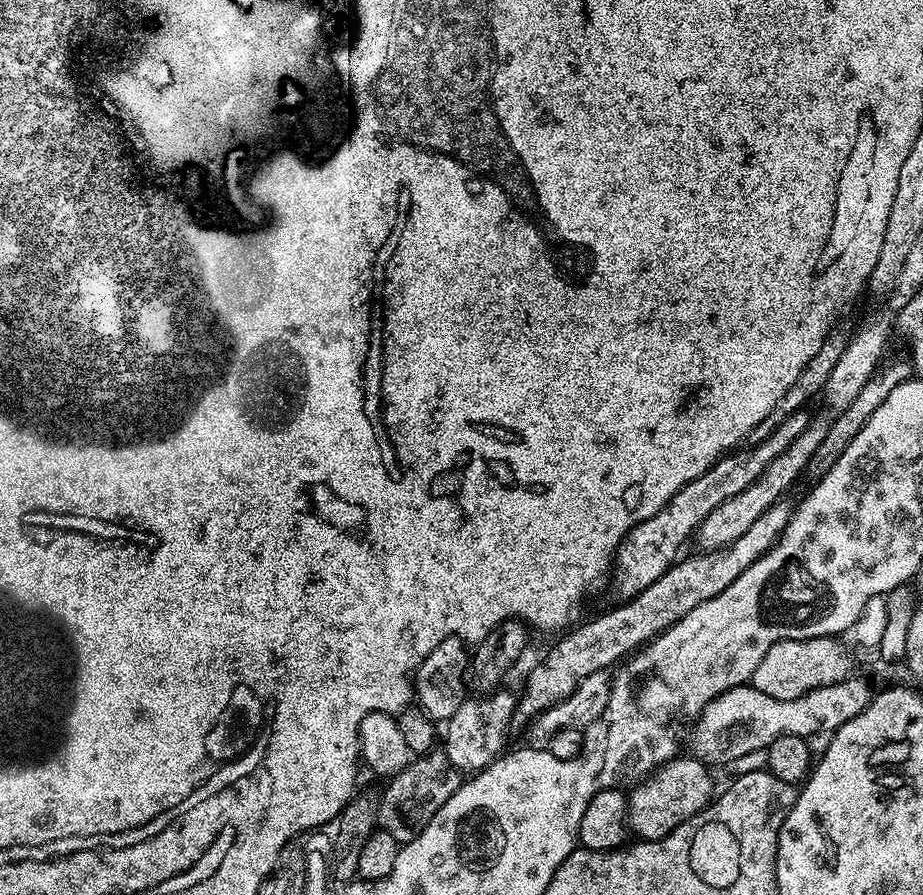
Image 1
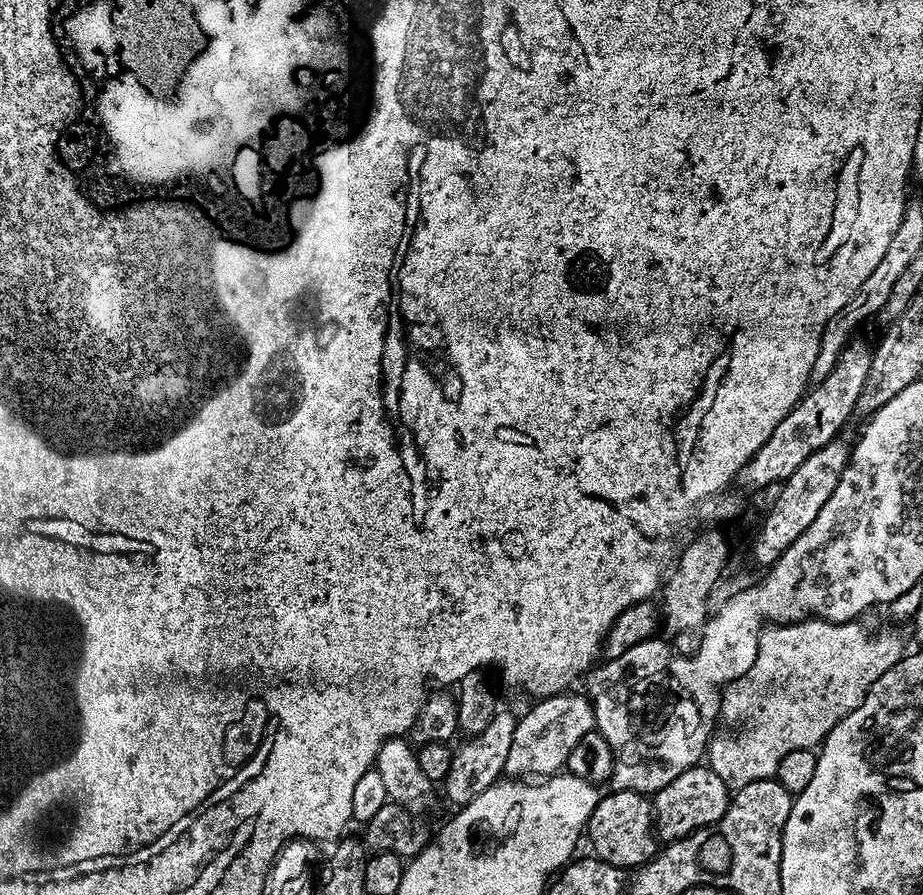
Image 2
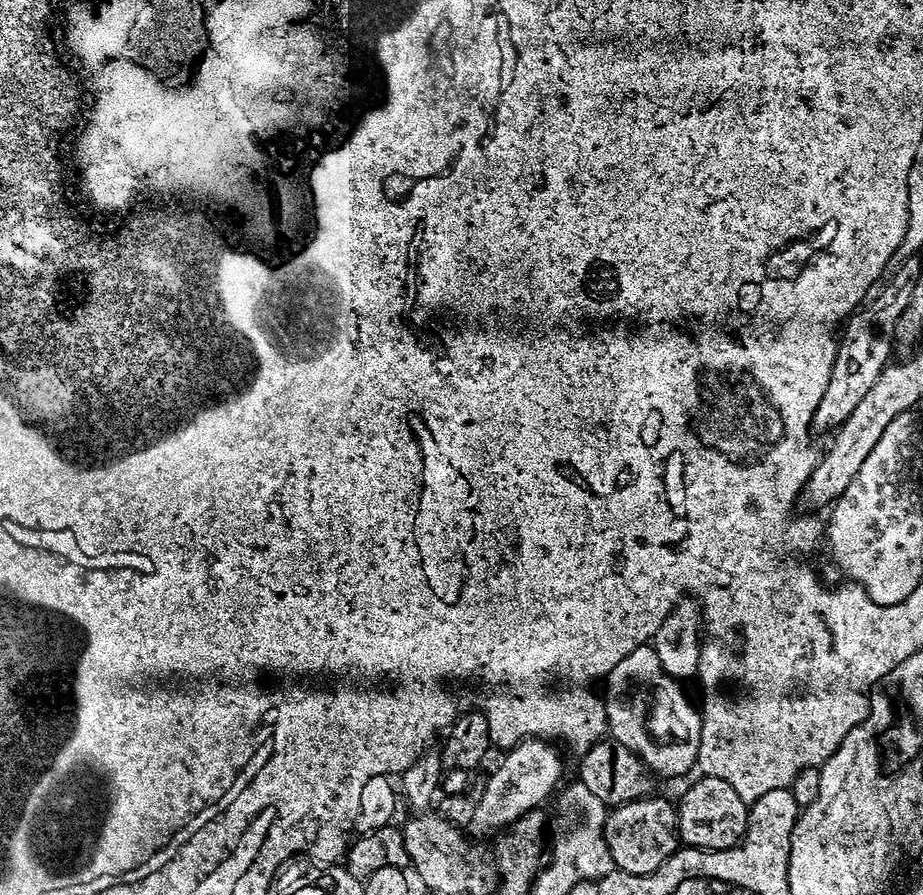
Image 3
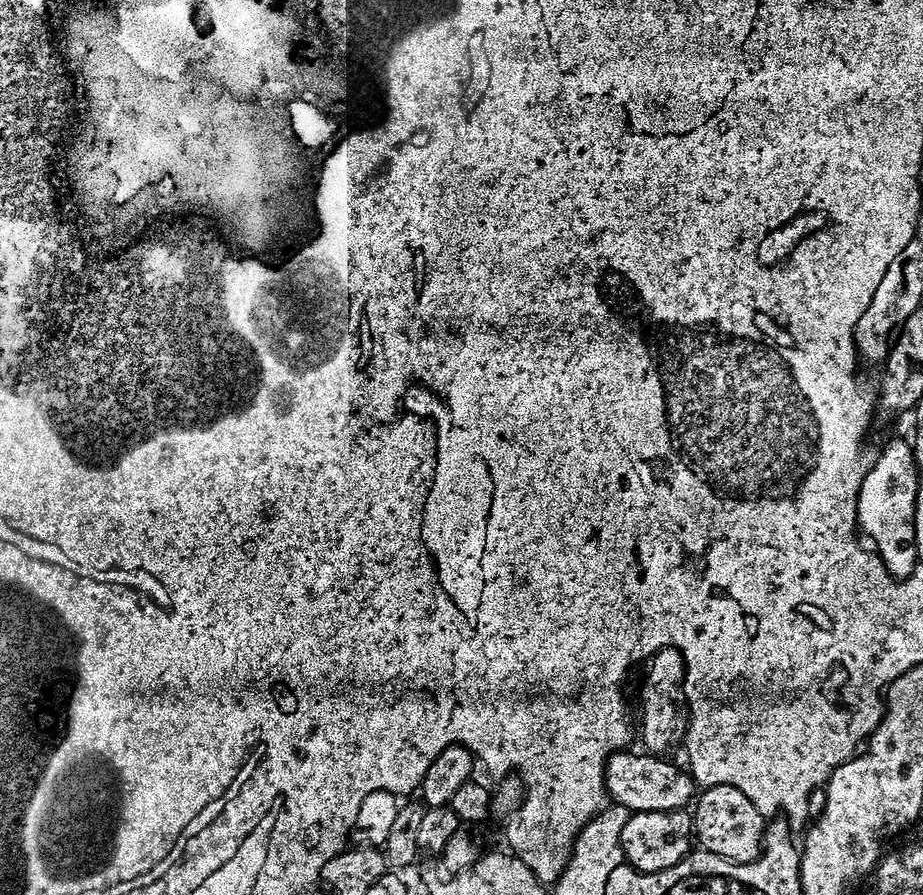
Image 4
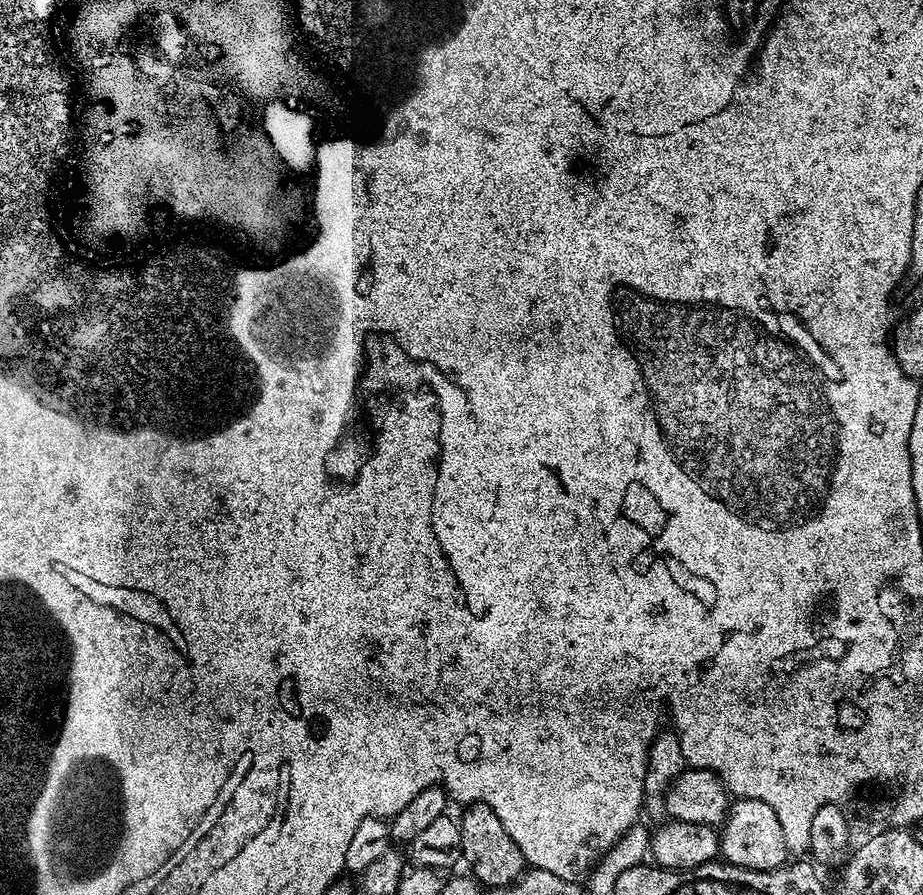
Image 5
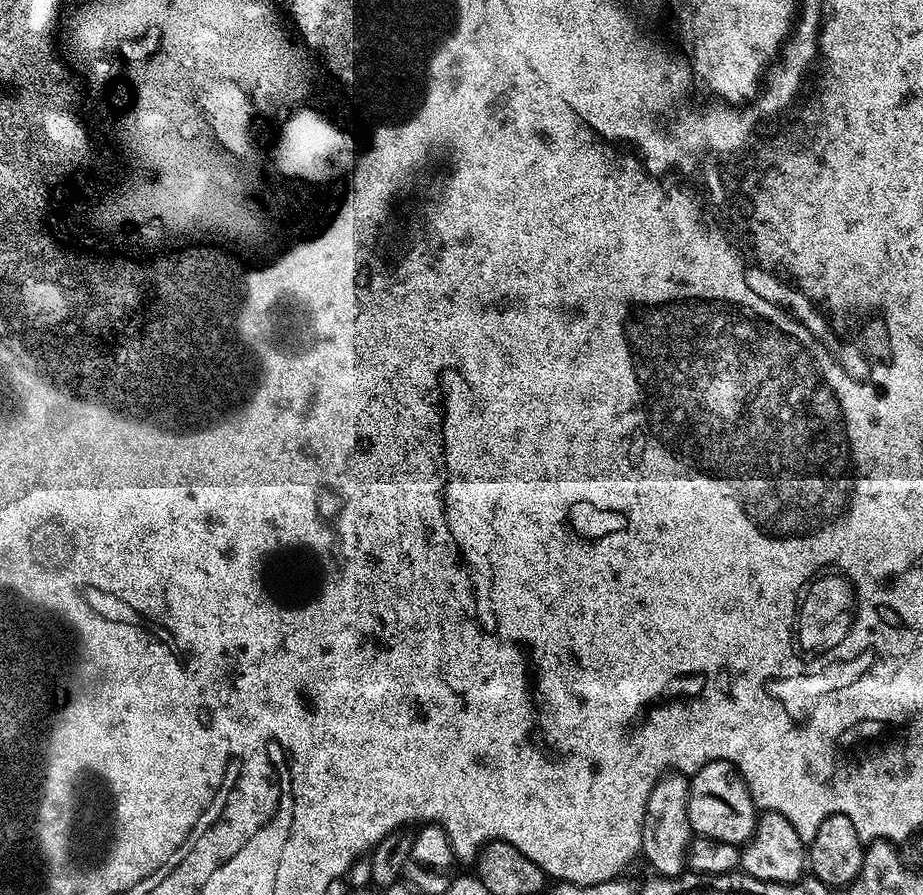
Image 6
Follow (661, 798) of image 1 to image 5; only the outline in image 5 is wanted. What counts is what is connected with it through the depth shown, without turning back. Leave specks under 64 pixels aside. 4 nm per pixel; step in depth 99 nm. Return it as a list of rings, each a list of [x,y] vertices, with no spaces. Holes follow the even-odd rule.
[[[733,799],[719,834],[720,856],[735,868],[769,872],[789,863],[790,853],[786,846],[786,834],[782,834],[782,822],[778,822],[778,814],[774,814],[774,810],[766,806],[766,802]]]

